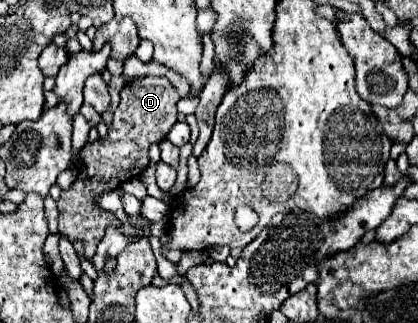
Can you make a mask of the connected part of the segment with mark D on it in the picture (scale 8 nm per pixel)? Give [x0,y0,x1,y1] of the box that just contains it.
[56,76,179,260]

